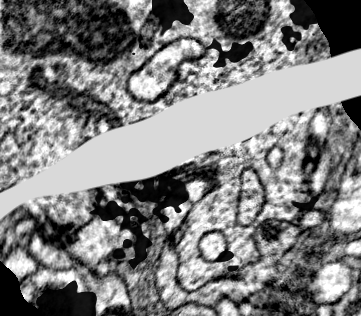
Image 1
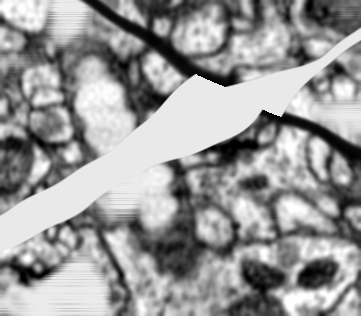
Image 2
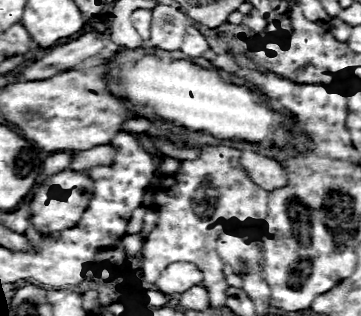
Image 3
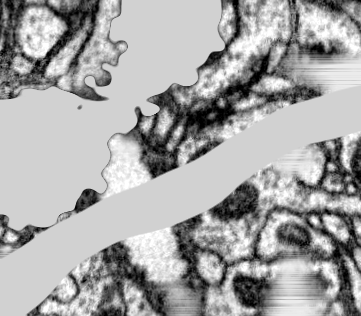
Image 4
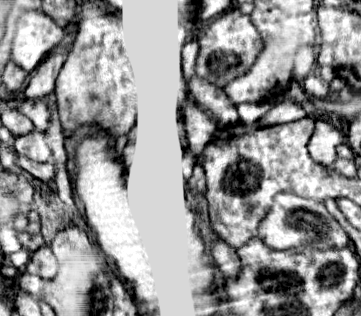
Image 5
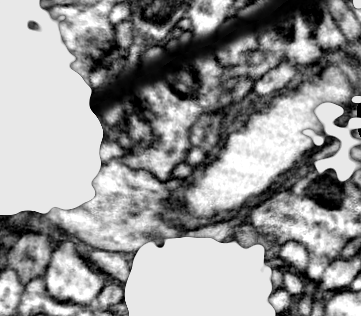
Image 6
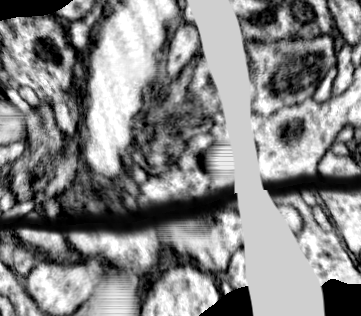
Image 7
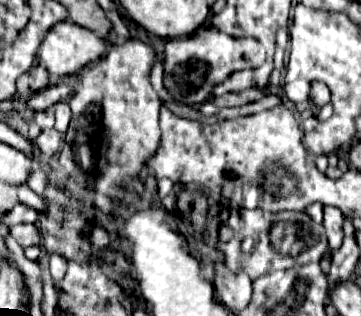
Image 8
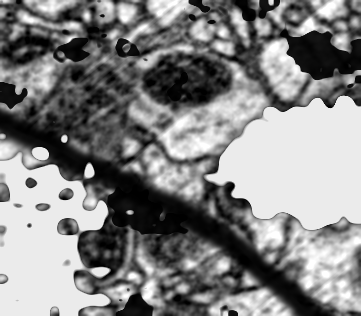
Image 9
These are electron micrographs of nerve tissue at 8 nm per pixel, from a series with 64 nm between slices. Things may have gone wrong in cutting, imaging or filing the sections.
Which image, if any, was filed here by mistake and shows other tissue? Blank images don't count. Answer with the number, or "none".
1

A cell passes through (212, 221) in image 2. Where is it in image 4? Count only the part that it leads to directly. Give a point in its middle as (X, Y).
(211, 268)

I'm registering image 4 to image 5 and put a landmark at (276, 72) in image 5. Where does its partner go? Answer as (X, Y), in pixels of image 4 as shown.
(251, 58)

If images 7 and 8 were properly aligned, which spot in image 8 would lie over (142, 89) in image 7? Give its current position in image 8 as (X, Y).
(187, 253)

